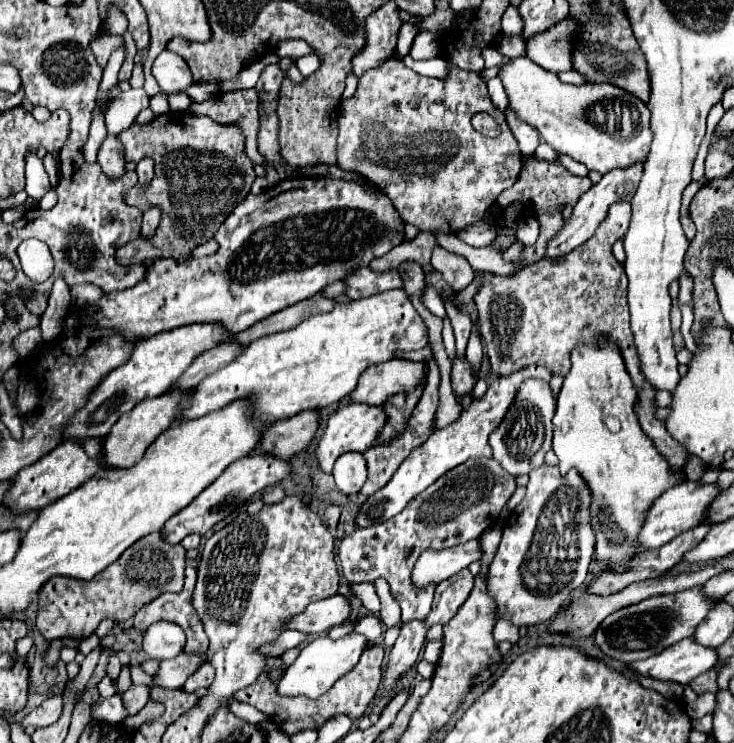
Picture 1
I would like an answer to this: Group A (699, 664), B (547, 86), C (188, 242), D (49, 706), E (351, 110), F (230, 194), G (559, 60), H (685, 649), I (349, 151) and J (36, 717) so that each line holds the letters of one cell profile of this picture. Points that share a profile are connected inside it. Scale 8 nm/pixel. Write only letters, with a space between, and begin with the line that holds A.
A H
B
C F
D J
E I
G

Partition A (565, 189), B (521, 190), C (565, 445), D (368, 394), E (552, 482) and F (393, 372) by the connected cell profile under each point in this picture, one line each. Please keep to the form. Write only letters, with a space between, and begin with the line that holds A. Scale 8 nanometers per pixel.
A B
C
D F
E

